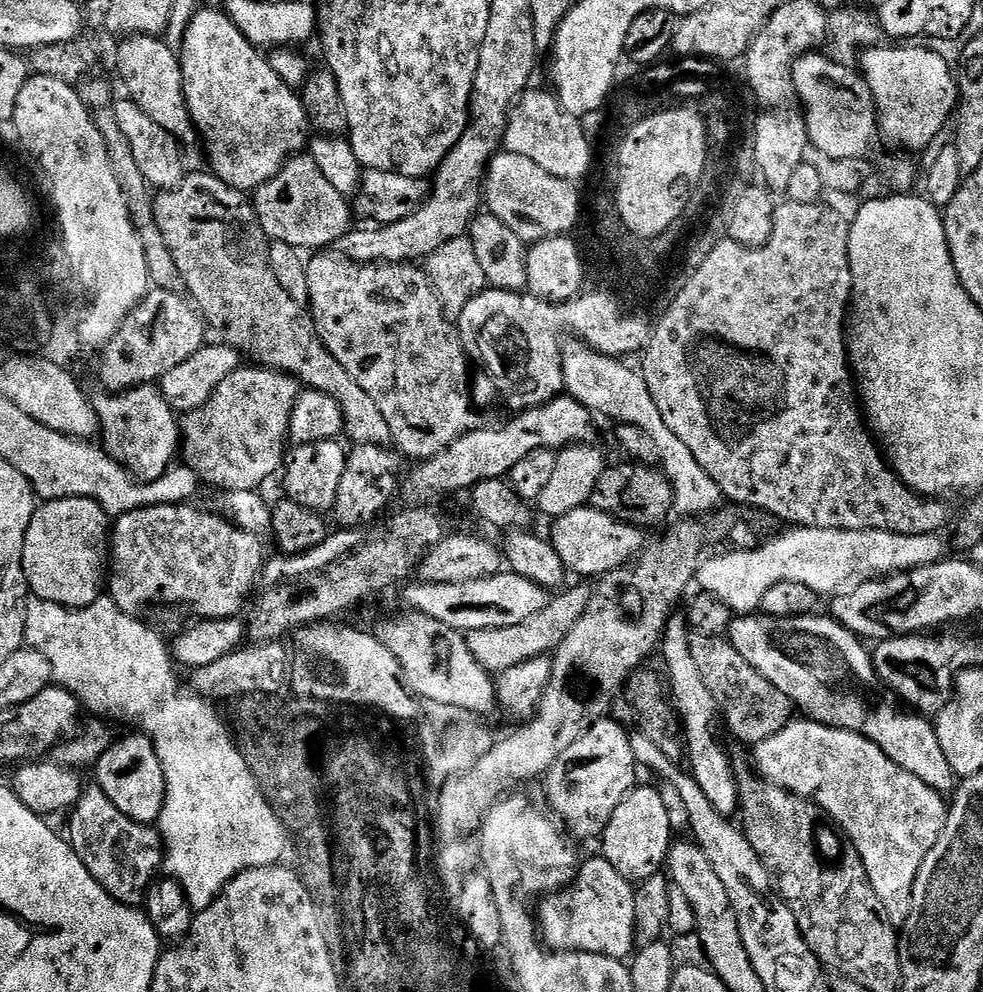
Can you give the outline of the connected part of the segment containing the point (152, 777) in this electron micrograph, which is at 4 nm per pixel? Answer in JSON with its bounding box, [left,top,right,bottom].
[94,734,166,825]

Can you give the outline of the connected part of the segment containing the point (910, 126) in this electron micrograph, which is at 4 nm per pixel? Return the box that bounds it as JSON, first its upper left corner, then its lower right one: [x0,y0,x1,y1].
[862,46,958,152]

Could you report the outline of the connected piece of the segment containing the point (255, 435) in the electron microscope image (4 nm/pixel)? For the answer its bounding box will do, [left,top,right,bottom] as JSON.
[182,366,302,492]

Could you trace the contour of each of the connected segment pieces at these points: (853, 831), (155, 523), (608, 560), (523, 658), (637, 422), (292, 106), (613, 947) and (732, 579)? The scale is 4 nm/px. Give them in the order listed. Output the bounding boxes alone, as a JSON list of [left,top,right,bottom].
[[754,719,949,926],[108,503,266,619],[550,506,646,578],[467,583,593,674],[562,338,722,518],[178,7,309,194],[539,854,638,961],[695,526,946,614]]

